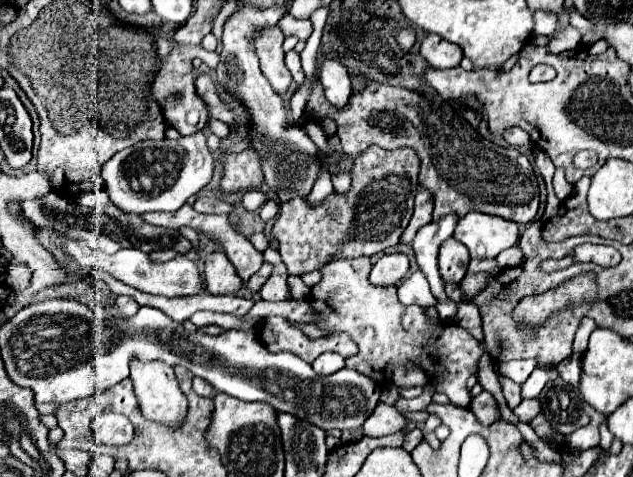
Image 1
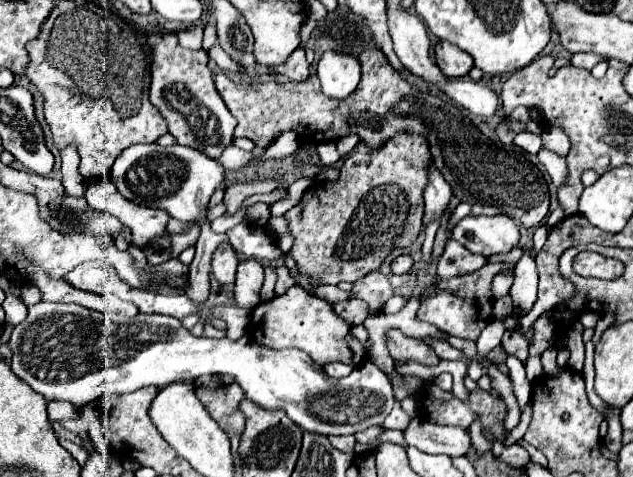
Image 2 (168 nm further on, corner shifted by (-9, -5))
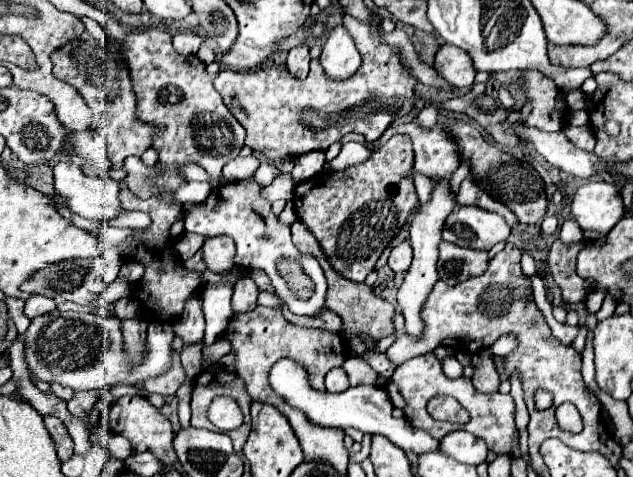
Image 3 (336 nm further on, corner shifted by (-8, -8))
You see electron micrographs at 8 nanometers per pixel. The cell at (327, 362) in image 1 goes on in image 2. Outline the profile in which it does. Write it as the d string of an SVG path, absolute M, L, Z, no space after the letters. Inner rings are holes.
M341 362L327 364L327 366L323 366L323 370L325 370L325 374L327 374L327 376L331 376L331 378L345 378L345 376L349 376L349 374L353 372L353 368L351 368L351 366L341 364Z

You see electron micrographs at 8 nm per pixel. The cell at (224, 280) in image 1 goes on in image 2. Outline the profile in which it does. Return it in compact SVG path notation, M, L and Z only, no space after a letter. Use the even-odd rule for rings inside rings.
M219 244L211 260L211 272L215 270L215 278L221 284L233 284L237 264L239 264L239 258L237 258L237 252L231 248L231 244Z

